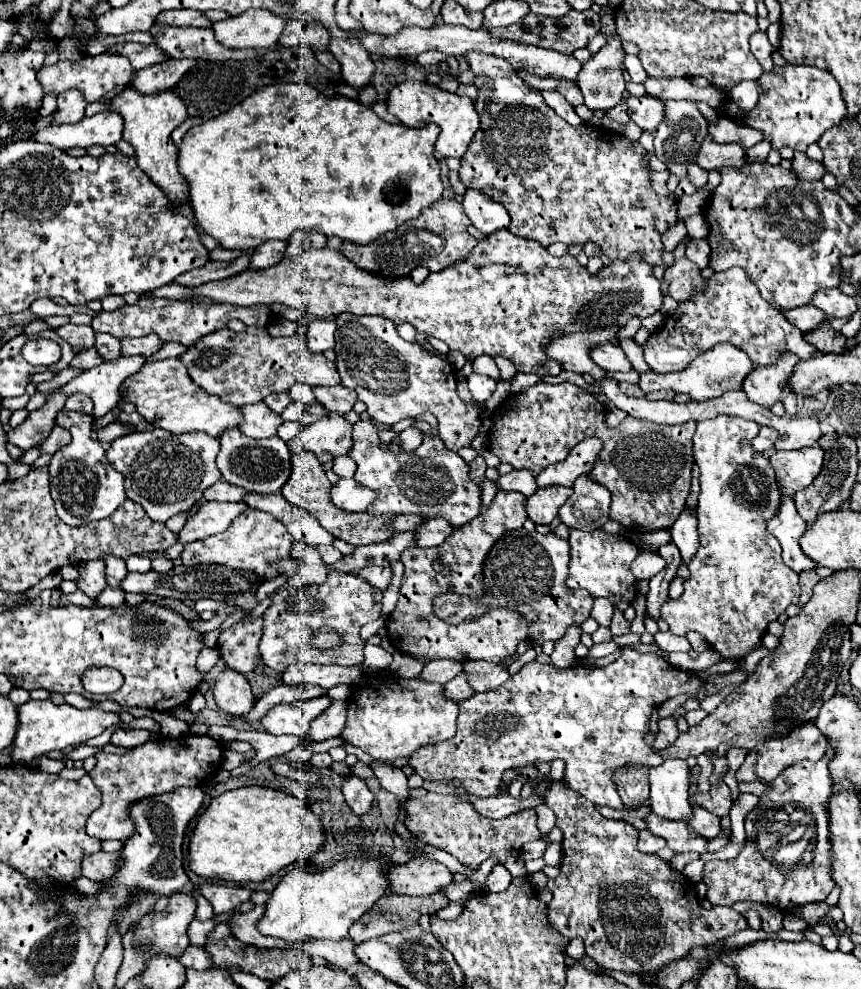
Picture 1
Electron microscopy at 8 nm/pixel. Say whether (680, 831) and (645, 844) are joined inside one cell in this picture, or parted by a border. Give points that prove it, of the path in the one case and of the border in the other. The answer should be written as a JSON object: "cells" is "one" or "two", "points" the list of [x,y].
{"cells":"two","points":[[647,829],[650,830],[652,834],[664,838],[665,843],[667,843],[667,846]]}

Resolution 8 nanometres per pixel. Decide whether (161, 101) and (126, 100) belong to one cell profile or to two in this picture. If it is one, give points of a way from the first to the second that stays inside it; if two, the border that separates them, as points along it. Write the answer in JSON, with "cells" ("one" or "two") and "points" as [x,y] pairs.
{"cells":"one","points":[[147,116]]}

